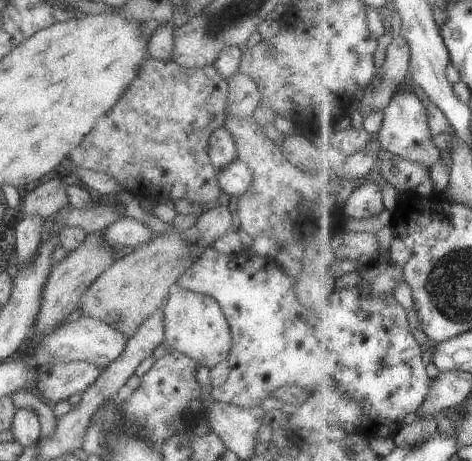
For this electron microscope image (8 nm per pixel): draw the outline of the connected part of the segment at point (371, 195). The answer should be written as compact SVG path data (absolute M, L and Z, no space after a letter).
M371 179L349 188L345 195L344 214L347 220L375 217L385 211L381 185Z

